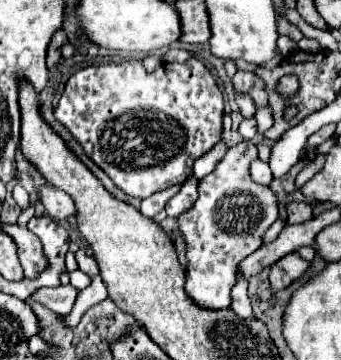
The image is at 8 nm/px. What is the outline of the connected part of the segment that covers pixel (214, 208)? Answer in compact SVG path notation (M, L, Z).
M242 142L238 146L232 146L228 154L222 158L222 162L216 166L216 170L200 180L196 204L178 216L178 228L186 240L186 260L188 260L186 294L202 308L220 310L230 306L230 290L236 284L238 262L262 246L262 238L266 230L280 216L276 192L268 186L254 184L254 180L250 178L250 162L256 158L258 158L258 148L252 142Z

